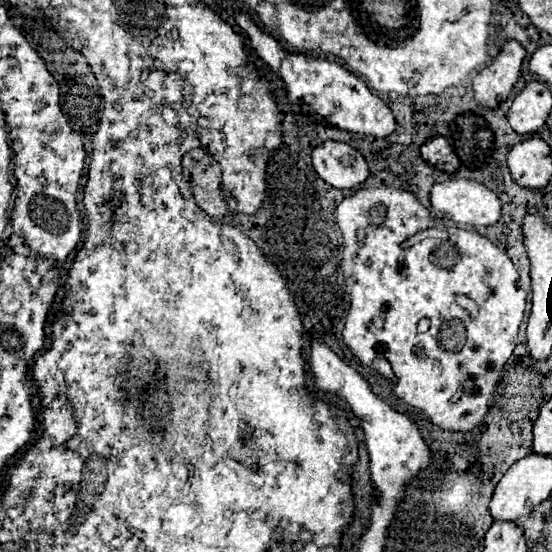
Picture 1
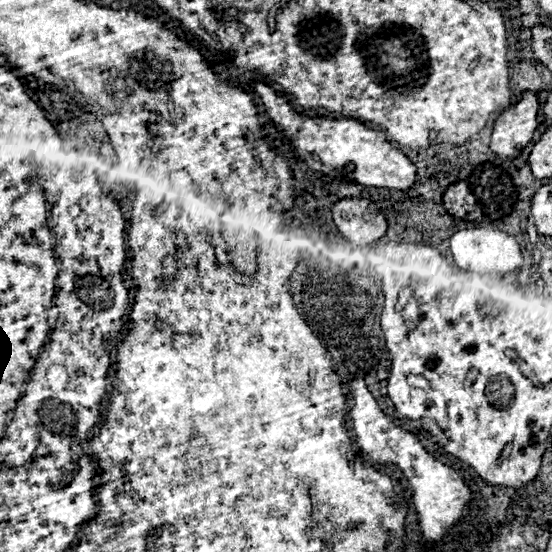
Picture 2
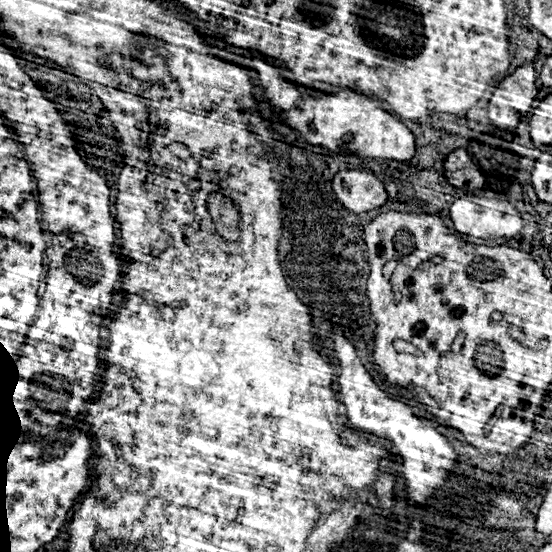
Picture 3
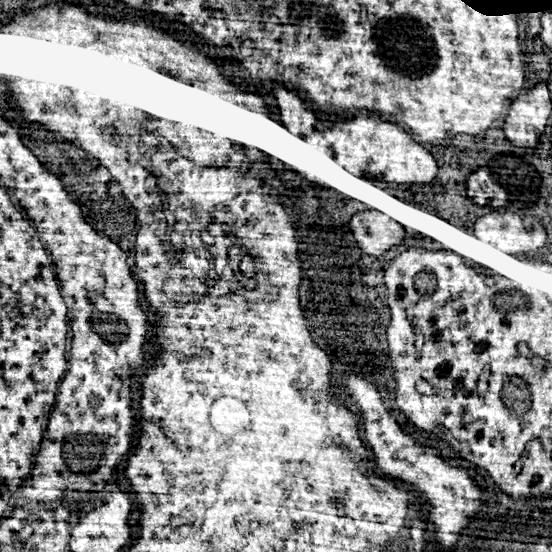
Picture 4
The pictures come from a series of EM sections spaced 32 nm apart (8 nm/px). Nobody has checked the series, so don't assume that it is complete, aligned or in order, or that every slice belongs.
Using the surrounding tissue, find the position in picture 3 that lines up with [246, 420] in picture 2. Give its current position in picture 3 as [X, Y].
[236, 390]

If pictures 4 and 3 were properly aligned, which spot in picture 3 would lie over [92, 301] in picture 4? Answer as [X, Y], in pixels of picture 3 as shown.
[72, 238]

